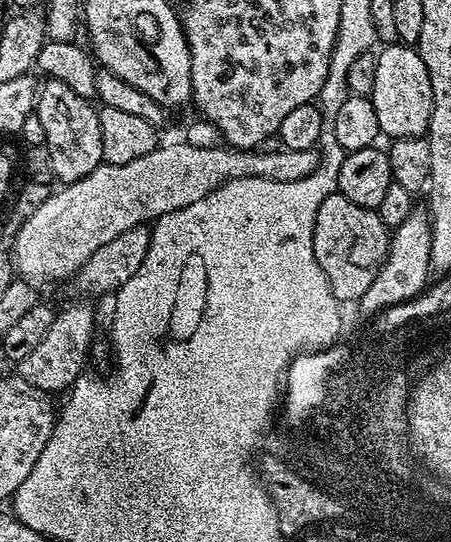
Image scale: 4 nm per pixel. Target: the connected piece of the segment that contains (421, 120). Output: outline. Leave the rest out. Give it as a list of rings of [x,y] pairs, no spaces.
[[[393,42],[383,52],[377,53],[376,86],[370,95],[376,106],[378,131],[390,140],[426,136],[432,118],[432,82],[424,58],[420,58],[417,47]]]

